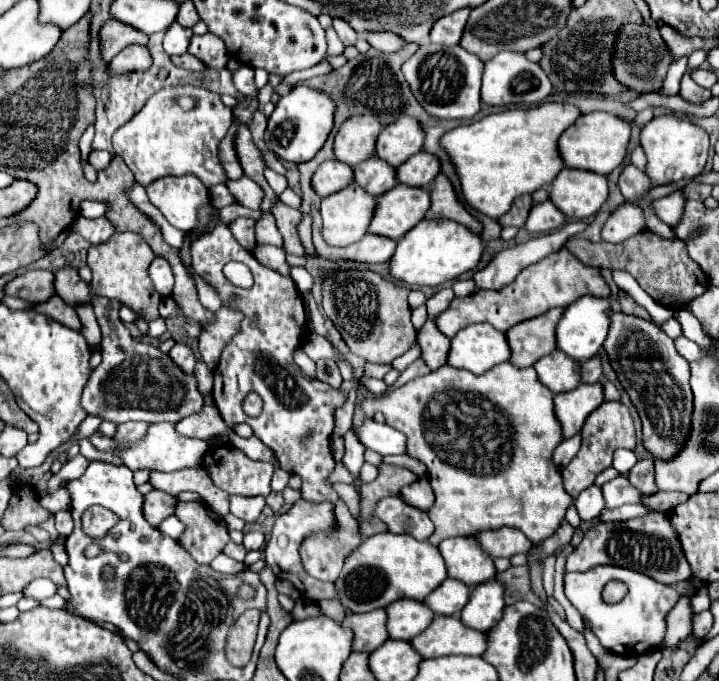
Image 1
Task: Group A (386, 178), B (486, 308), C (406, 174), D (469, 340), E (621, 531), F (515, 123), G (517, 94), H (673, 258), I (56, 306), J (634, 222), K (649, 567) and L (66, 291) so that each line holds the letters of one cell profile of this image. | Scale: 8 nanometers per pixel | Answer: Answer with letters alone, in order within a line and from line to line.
A
B
C
D
E K
F
G
H
I
J
L

